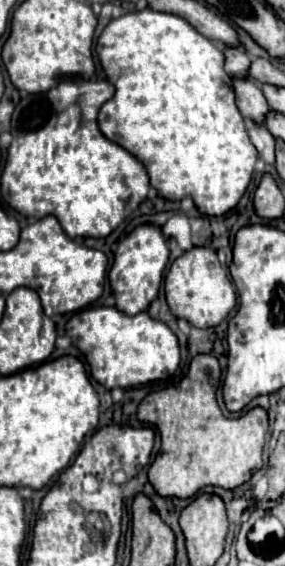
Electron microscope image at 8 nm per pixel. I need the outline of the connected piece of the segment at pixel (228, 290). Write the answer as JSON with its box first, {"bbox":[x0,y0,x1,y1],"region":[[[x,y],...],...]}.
{"bbox":[164,247,237,327],"region":[[[194,247],[178,257],[166,273],[164,291],[170,311],[194,327],[216,327],[237,303],[237,293],[228,268],[218,261],[216,251],[208,247]]]}

